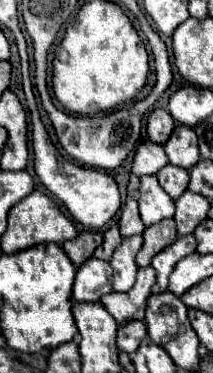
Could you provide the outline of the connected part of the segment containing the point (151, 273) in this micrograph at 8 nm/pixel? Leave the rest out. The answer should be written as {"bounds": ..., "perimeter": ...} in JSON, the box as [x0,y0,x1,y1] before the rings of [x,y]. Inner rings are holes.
{"bounds":[101,267,155,325],"perimeter":[[[139,267],[137,269],[137,281],[133,289],[125,293],[107,293],[101,297],[101,303],[105,309],[115,317],[119,325],[133,321],[133,319],[145,319],[145,307],[147,299],[151,295],[151,287],[155,283],[155,269],[153,267]]]}

